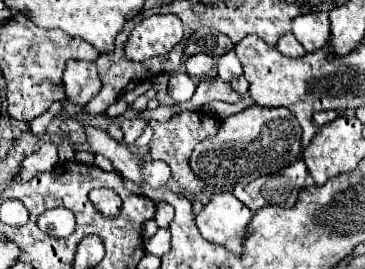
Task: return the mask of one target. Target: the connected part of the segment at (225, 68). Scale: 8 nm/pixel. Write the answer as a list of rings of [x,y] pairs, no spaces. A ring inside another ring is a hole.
[[[228,51],[226,55],[222,55],[216,61],[216,71],[218,71],[218,77],[222,77],[224,81],[236,79],[238,75],[242,75],[242,65],[240,65],[236,53],[234,51]]]

